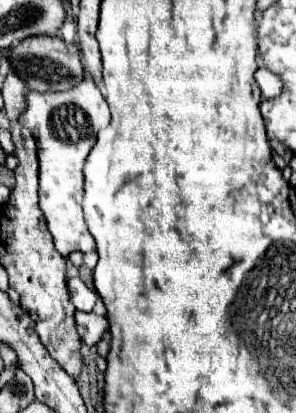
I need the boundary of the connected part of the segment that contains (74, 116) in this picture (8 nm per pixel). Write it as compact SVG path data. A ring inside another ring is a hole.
M86 78L82 80L78 86L74 86L74 90L66 90L66 92L26 92L26 110L22 112L22 116L18 116L20 126L26 126L32 130L36 146L38 146L38 160L40 160L40 208L46 216L48 222L48 230L54 238L54 246L60 254L68 256L70 252L90 252L96 249L96 242L92 238L92 234L88 232L84 214L82 214L82 196L84 196L84 162L96 142L96 134L98 130L102 130L104 126L108 126L110 122L110 110L108 104L104 100L104 96L100 94L100 90L96 88L94 80Z

